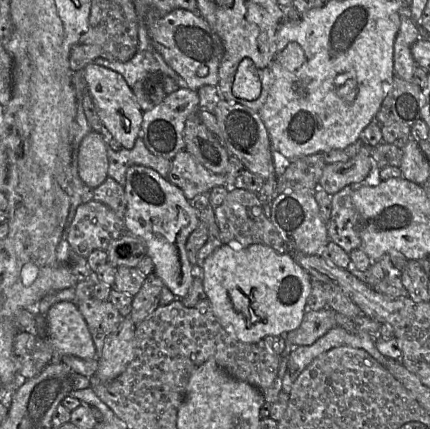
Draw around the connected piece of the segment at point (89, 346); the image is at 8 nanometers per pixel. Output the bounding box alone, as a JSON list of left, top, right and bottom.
[43,301,96,363]

